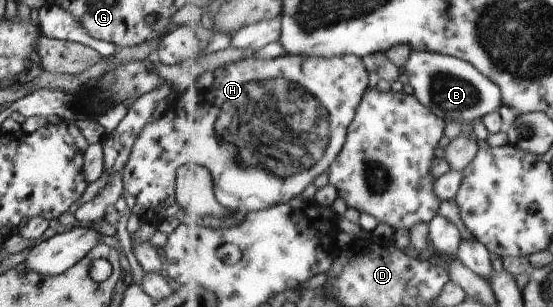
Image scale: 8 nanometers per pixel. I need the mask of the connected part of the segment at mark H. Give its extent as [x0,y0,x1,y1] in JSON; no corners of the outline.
[119,54,369,228]

